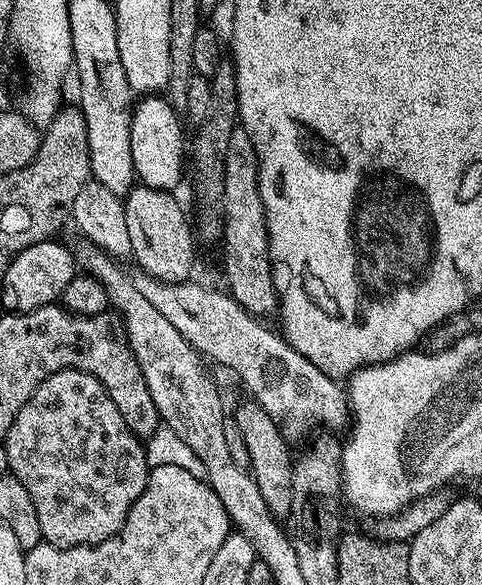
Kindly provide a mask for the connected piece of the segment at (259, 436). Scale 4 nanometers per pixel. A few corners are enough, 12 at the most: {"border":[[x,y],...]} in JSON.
{"border":[[258,401],[232,413],[271,512],[291,507],[291,444]]}

